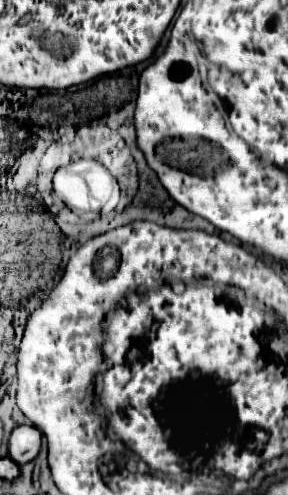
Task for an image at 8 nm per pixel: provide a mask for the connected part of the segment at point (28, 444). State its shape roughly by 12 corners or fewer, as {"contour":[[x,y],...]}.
{"contour":[[32,425],[10,435],[10,457],[18,465],[40,453],[42,433]]}

